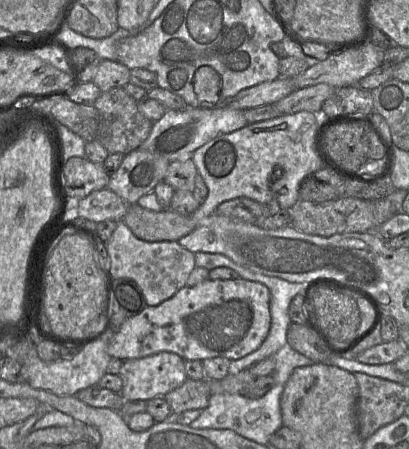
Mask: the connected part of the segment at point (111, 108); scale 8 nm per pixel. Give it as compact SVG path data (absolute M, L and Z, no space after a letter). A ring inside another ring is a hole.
M122 87L101 92L92 104L98 112L98 130L96 139L111 153L128 154L138 149L148 138L153 123L138 109L137 101L130 97Z

